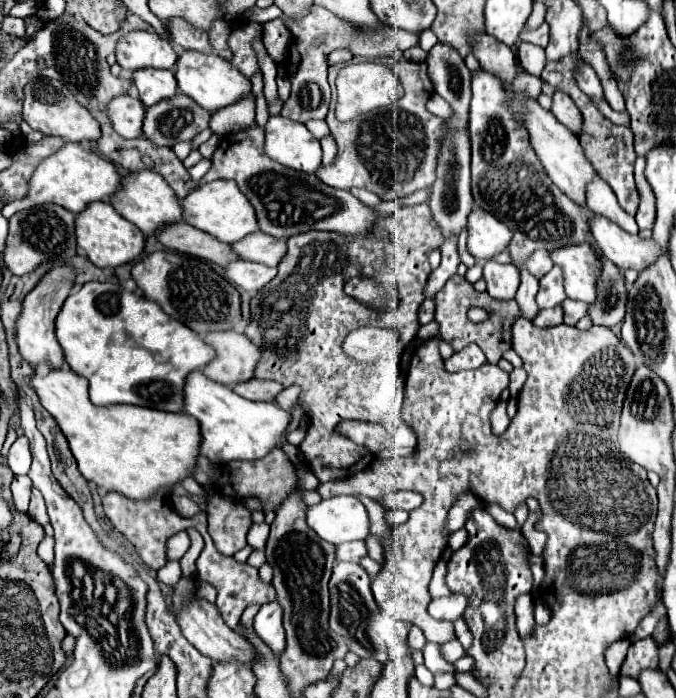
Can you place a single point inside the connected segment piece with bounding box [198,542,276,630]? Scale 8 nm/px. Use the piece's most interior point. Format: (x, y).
(238, 585)

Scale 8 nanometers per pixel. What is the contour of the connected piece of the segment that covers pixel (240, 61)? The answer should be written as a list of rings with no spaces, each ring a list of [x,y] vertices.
[[[242,22],[238,26],[232,26],[228,46],[234,54],[232,64],[246,76],[252,78],[256,72],[260,72],[258,54],[254,52],[254,40],[262,36],[262,24],[258,22]]]

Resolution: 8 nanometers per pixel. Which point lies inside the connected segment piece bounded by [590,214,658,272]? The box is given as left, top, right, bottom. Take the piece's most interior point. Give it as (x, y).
(627, 251)

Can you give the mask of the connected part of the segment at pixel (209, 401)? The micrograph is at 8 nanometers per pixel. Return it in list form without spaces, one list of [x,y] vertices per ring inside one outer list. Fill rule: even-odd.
[[[194,370],[184,386],[184,412],[200,422],[200,454],[216,464],[232,460],[256,460],[278,446],[292,416],[274,402],[252,402],[238,396],[230,386],[210,380],[202,370]]]

